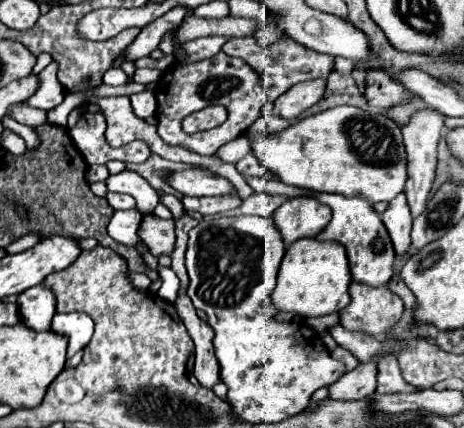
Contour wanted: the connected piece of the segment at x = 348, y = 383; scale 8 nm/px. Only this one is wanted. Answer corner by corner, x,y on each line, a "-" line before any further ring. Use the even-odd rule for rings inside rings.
359,363
353,371
345,373
339,381
329,385
329,399
335,401
357,401
371,397
377,387
375,363

